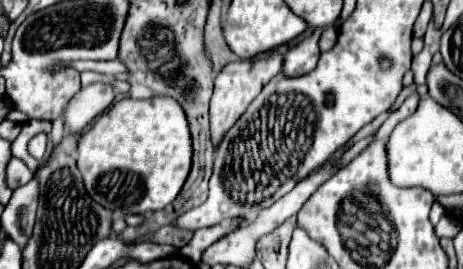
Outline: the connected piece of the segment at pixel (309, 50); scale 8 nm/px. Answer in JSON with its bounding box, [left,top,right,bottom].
[283,29,321,77]

